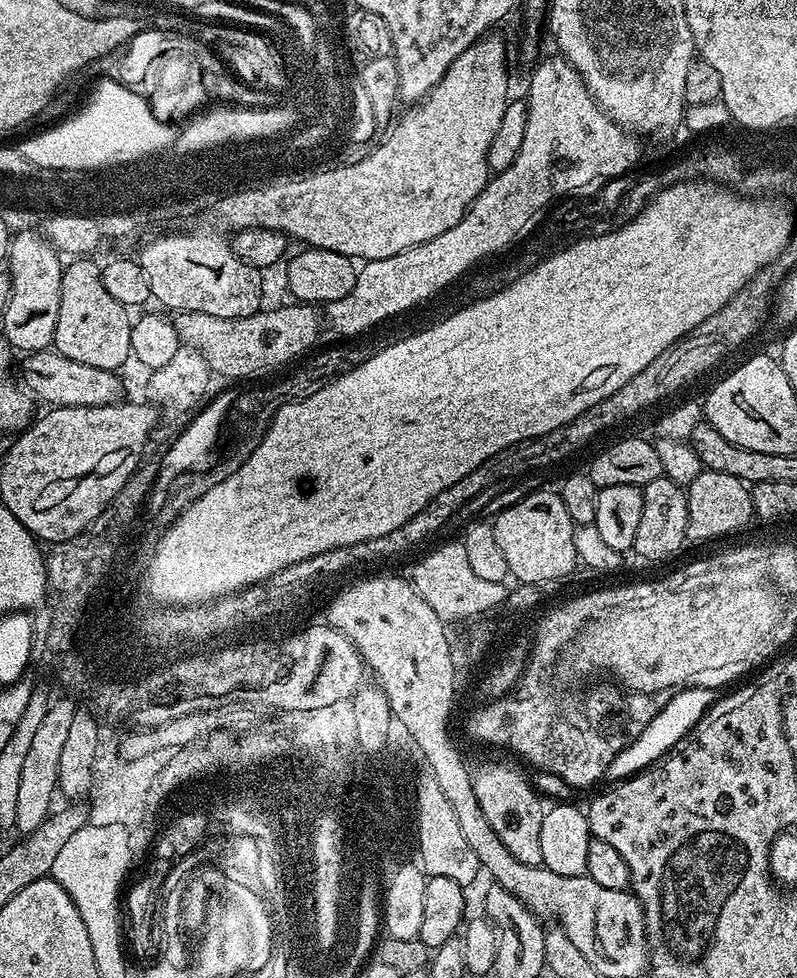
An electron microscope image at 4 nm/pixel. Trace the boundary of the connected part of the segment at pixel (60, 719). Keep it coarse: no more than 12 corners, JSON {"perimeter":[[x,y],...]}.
{"perimeter":[[53,699],[35,731],[14,815],[20,834],[53,811],[77,701]]}

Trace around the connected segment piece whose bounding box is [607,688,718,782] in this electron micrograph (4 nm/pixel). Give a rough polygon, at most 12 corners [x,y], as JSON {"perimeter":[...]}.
{"perimeter":[[715,688],[674,696],[612,760],[628,779],[668,754],[716,703]]}

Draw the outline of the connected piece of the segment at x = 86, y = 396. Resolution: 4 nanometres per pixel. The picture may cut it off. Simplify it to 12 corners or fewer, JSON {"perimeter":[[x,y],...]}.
{"perimeter":[[55,350],[23,360],[23,387],[53,408],[121,403],[116,372]]}

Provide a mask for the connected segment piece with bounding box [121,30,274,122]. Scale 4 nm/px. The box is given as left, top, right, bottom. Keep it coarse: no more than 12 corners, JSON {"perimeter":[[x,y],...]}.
{"perimeter":[[147,30],[124,58],[128,89],[160,120],[209,106],[269,108],[204,44]]}

